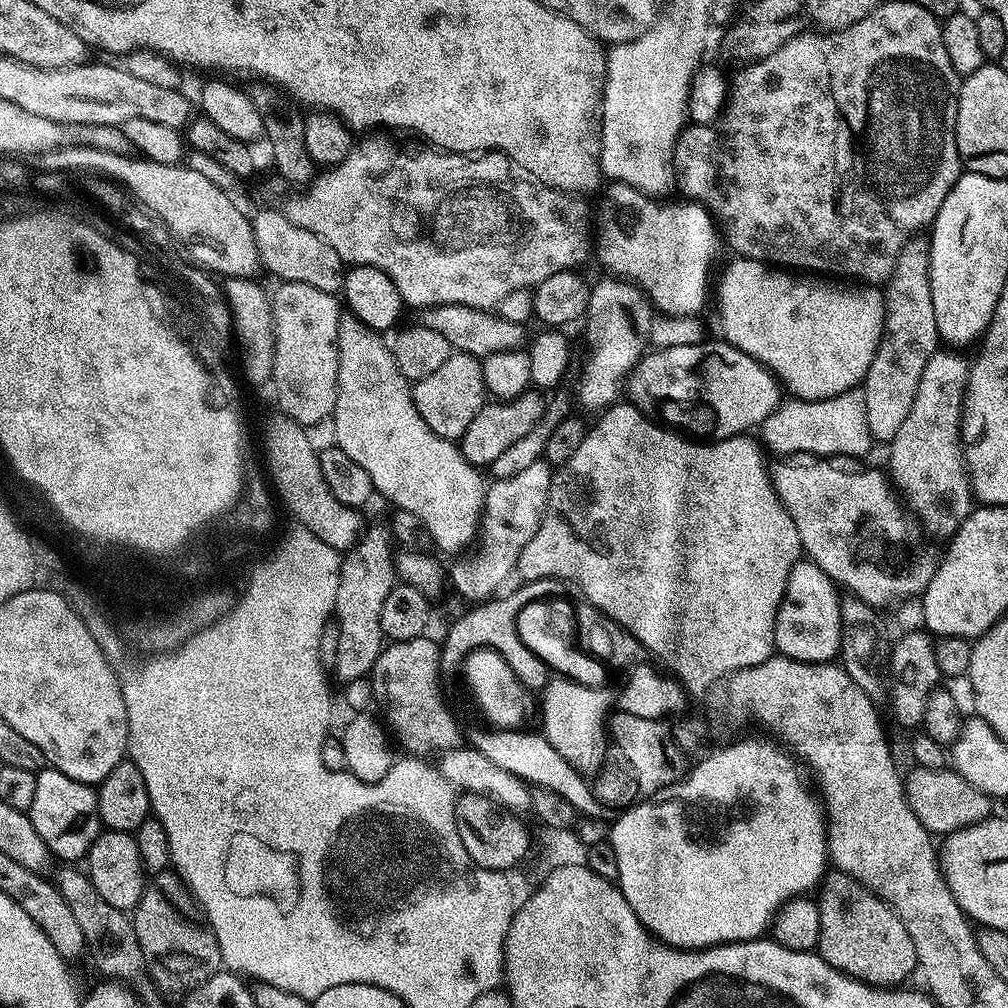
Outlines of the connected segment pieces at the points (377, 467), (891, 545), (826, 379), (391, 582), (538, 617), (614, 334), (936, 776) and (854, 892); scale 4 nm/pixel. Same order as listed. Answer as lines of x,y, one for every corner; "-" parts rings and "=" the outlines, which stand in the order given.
352,313
341,315
338,334
338,394
332,415
335,447
366,471
373,489
392,502
395,509
418,514
437,549
440,548
449,556
457,555
465,549
462,547
467,544
468,537
475,530
477,533
487,492
486,480
483,480
479,474
481,471
469,463
453,441
434,434
422,420
414,406
410,382
398,369
391,347
386,342
384,344
383,340
379,333
367,328
=
801,452
795,456
777,459
777,461
777,464
773,463
770,468
772,485
778,498
784,504
784,509
790,514
794,526
798,526
798,538
803,555
807,559
813,560
832,579
833,584
839,586
845,593
857,596
859,600
877,610
892,608
895,604
902,603
903,600
914,599
915,596
916,599
923,597
930,578
934,578
934,574
938,570
941,553
938,548
936,552
935,546
928,541
928,536
924,533
926,528
920,516
902,499
901,493
894,487
887,471
879,472
876,468
867,468
863,459
854,456
812,456
808,452
=
736,258
733,261
725,270
720,286
720,324
727,343
776,372
797,400
825,400
863,381
884,333
884,292
879,287
837,282
832,278
805,278
762,260
=
376,524
373,528
365,527
359,540
343,553
334,609
334,620
341,630
334,676
340,682
368,676
386,643
380,621
382,602
386,602
386,594
390,594
398,582
396,556
392,548
394,549
394,539
391,531
385,525
383,528
=
547,596
527,603
516,615
516,629
523,644
531,653
543,661
549,671
559,677
574,681
586,688
600,689
607,685
607,665
581,647
576,648
576,609
572,602
564,598
=
619,278
603,279
596,285
593,283
588,294
588,307
582,320
588,353
584,356
584,373
576,380
576,400
593,414
611,408
621,399
628,377
649,347
654,319
648,297
635,284
=
945,766
938,770
913,767
913,772
903,777
904,793
908,805
914,810
918,822
930,833
943,838
950,832
957,832
968,826
974,826
989,819
993,815
993,797
987,796
978,786
966,782
951,767
=
832,870
825,875
819,885
818,903
820,906
820,942
818,955
830,966
834,966
839,972
853,976
855,980
863,980
873,986
900,986
911,972
917,971
916,951
914,950
914,938
906,931
902,918
887,902
869,888
859,884
853,876
839,870

